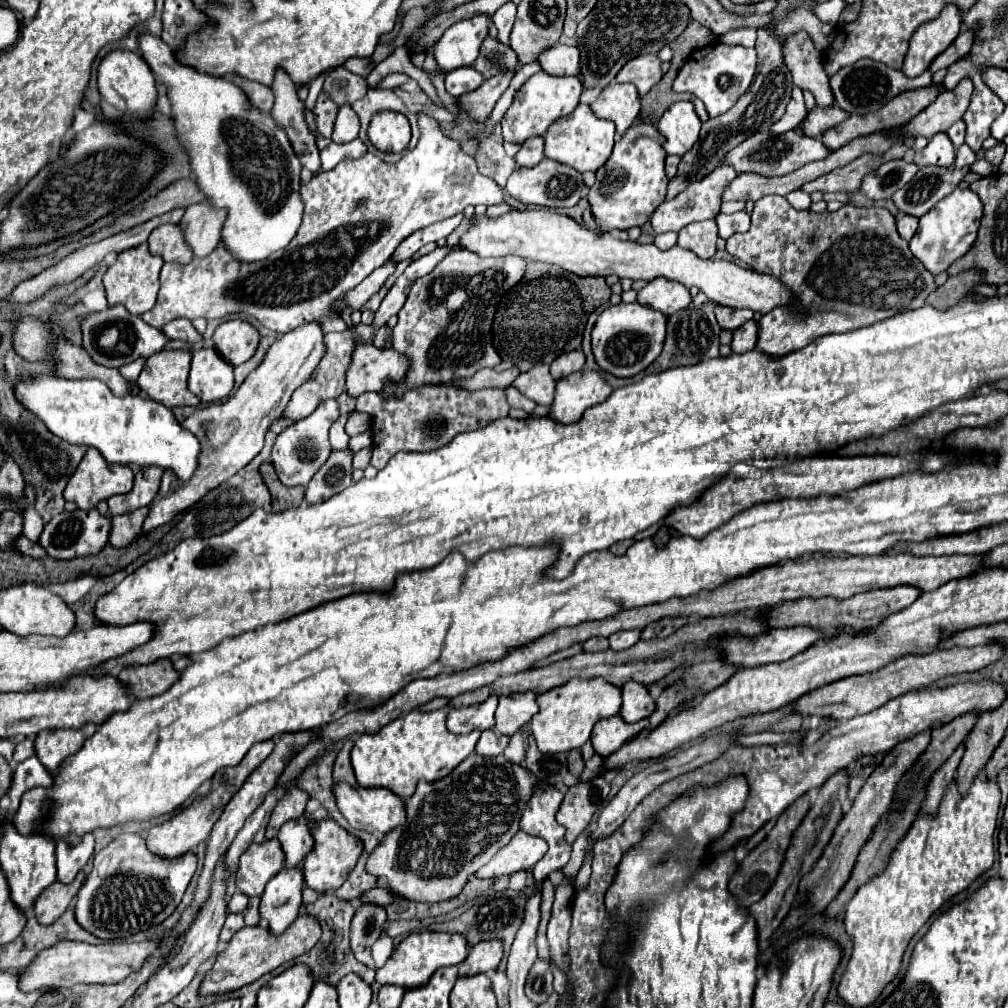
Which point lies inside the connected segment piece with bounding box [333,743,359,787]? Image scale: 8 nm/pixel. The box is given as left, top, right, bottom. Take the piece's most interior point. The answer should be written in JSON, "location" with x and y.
{"location":[342,772]}

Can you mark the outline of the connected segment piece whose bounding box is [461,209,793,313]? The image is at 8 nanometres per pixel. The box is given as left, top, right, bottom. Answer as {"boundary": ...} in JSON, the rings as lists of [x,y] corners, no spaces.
{"boundary":[[[547,209],[513,211],[497,219],[475,215],[475,223],[461,237],[461,245],[469,251],[477,251],[481,257],[519,255],[529,261],[559,265],[561,269],[577,275],[601,275],[601,277],[617,275],[621,279],[629,277],[633,281],[635,279],[653,281],[657,277],[665,277],[685,287],[697,287],[711,301],[735,309],[749,307],[753,311],[767,313],[775,305],[787,305],[793,301],[791,291],[769,275],[741,269],[729,261],[699,259],[693,251],[681,247],[671,247],[667,251],[661,251],[655,245],[639,245],[637,241],[619,241],[609,233],[587,229],[585,225],[579,225],[575,219]]]}

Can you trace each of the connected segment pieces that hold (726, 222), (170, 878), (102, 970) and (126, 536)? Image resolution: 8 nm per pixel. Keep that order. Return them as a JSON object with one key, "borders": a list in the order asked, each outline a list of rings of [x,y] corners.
{"borders":[[[[739,211],[739,213],[733,213],[733,215],[719,213],[715,217],[717,227],[719,227],[719,237],[729,239],[735,233],[745,233],[749,229],[749,219],[751,219],[751,215],[747,211]]],[[[121,833],[95,855],[93,871],[77,893],[77,921],[101,939],[131,937],[135,931],[147,931],[163,923],[177,909],[195,869],[197,855],[191,851],[177,859],[167,859],[151,853],[141,835]]],[[[145,939],[139,943],[105,943],[89,945],[77,941],[61,941],[37,955],[29,969],[21,975],[21,989],[35,991],[41,987],[73,987],[77,983],[117,983],[127,975],[139,971],[149,955],[161,947],[159,939]]],[[[141,507],[133,513],[121,515],[121,517],[111,517],[113,521],[113,529],[111,529],[111,537],[109,543],[113,547],[127,547],[129,543],[133,543],[141,531],[143,531],[143,521],[149,515],[149,507]]]]}

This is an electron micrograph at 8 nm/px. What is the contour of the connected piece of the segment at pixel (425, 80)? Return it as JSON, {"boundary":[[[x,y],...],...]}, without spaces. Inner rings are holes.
{"boundary":[[[397,47],[387,59],[383,59],[379,65],[375,65],[373,71],[371,71],[365,79],[367,79],[367,83],[369,83],[371,89],[379,89],[379,83],[381,83],[387,75],[391,75],[391,73],[407,73],[411,79],[415,79],[415,81],[421,85],[421,89],[423,89],[429,97],[433,97],[433,101],[437,101],[437,103],[441,105],[441,101],[439,101],[439,97],[437,97],[437,93],[435,93],[433,83],[431,83],[429,77],[423,73],[423,69],[419,69],[419,67],[413,65],[407,47]]]}

